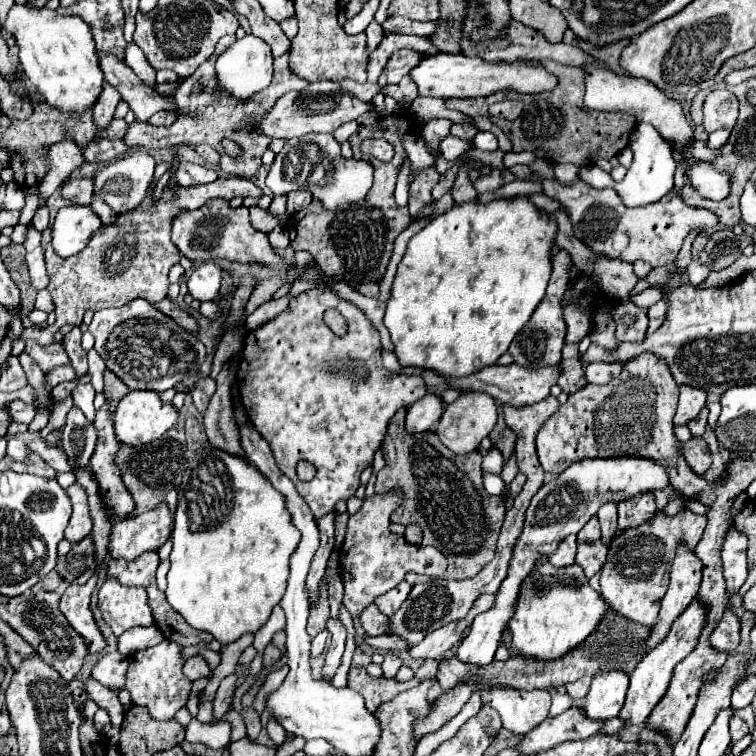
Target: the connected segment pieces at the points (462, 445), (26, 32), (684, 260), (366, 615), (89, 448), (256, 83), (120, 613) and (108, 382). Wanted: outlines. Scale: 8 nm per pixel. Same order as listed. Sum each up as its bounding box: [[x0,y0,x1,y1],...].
[[435,393,497,455],[3,3,105,115],[677,231,699,271],[361,605,389,637],[63,407,97,469],[217,33,273,99],[99,577,155,635],[103,369,129,411]]

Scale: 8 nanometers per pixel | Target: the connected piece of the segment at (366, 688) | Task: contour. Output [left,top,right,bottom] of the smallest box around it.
[349,667,419,713]

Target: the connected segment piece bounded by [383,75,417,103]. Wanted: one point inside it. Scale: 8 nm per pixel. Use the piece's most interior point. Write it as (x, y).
(405, 91)

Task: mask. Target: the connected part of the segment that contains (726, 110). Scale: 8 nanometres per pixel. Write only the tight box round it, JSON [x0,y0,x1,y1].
[703,89,739,133]

